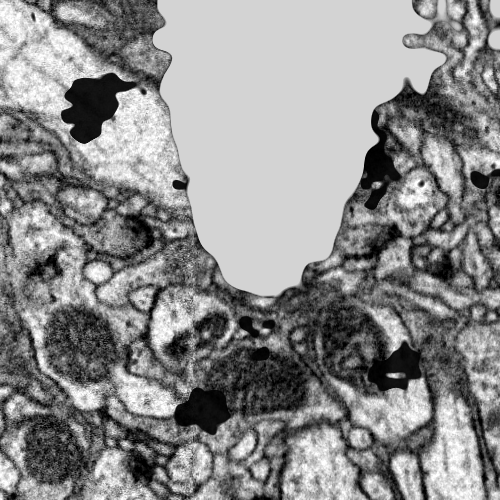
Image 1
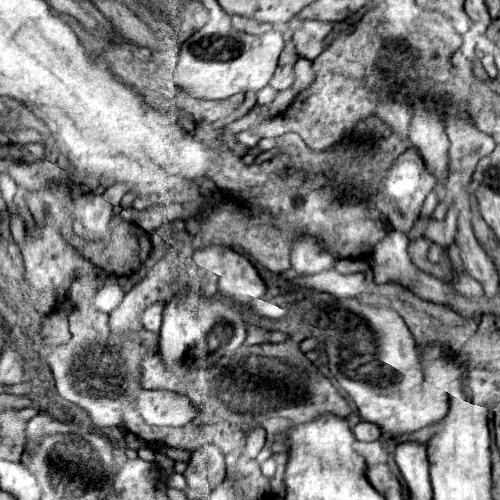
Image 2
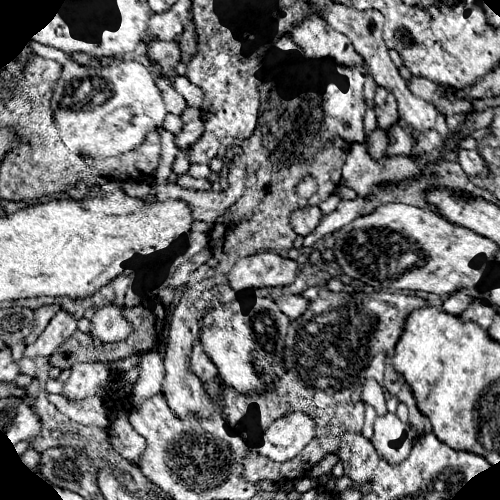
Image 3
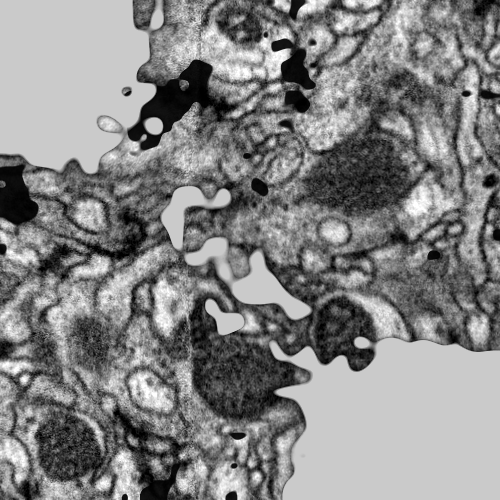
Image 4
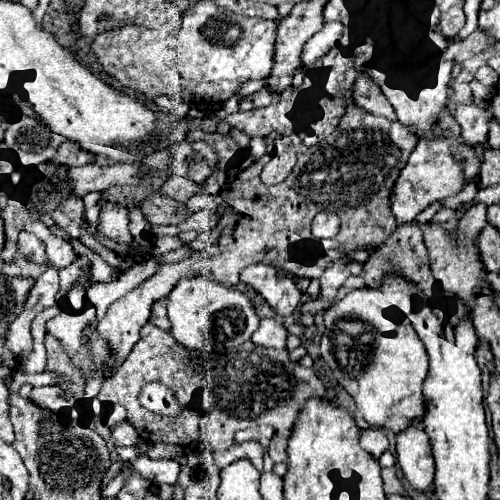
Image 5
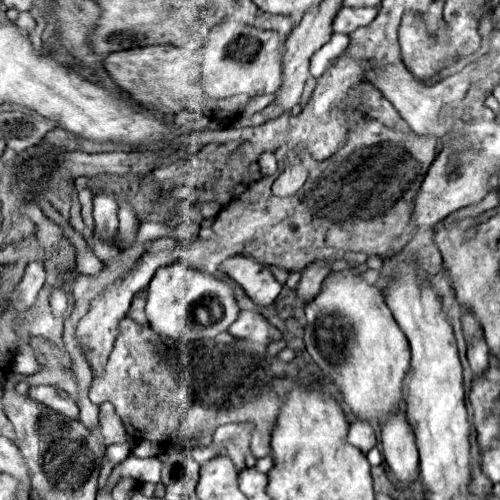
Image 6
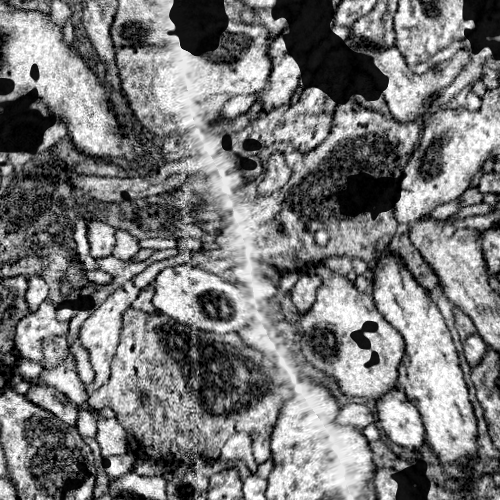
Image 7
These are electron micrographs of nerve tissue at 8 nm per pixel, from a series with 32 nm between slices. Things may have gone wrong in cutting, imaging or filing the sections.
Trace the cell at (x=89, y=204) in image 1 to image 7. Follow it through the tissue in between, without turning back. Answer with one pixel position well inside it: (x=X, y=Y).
(x=102, y=235)

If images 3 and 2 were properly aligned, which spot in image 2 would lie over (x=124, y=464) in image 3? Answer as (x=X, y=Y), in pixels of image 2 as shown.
(x=40, y=347)

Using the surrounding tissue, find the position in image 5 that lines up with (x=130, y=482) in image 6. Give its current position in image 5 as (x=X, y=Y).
(x=142, y=484)

